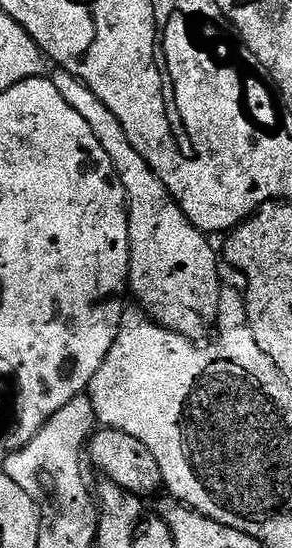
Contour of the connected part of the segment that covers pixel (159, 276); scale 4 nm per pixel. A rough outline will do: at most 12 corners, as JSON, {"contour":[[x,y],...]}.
{"contour":[[51,77],[111,156],[129,205],[128,289],[184,338],[214,329],[218,251],[111,108]]}

